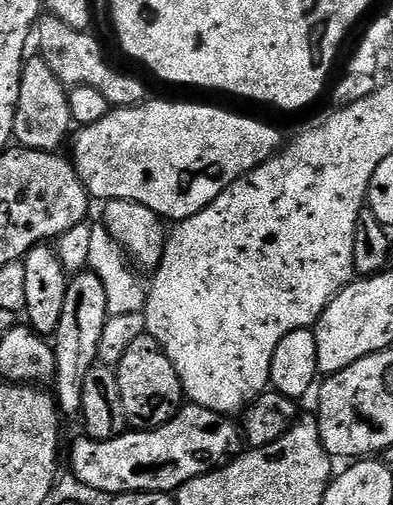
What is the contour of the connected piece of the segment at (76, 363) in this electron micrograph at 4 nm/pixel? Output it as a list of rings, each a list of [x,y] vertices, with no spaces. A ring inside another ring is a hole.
[[[83,269],[75,279],[73,276],[67,282],[64,309],[60,313],[58,326],[52,336],[56,357],[52,391],[56,396],[58,410],[63,416],[81,416],[84,377],[88,377],[90,368],[99,362],[100,339],[110,316],[108,293],[104,293],[104,285],[100,285],[100,277],[96,277],[93,271]]]

